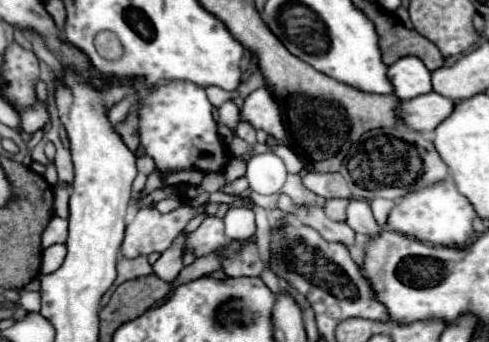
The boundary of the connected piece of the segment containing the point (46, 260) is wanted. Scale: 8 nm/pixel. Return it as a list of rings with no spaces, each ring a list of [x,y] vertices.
[[[57,243],[57,245],[51,245],[49,249],[43,251],[43,263],[41,263],[41,271],[43,273],[53,273],[55,269],[61,267],[63,263],[63,257],[65,257],[65,245]]]

